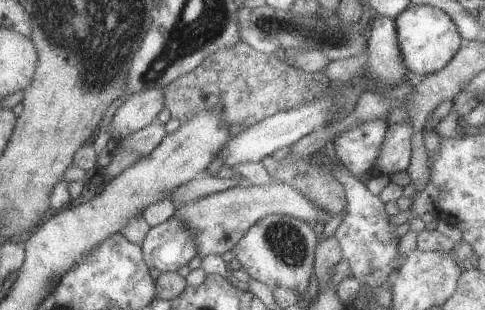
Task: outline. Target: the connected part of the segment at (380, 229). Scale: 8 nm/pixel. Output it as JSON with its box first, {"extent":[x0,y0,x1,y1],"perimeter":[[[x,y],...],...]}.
{"extent":[306,149,405,287],"perimeter":[[[323,149],[306,158],[306,161],[325,166],[343,186],[346,195],[345,216],[341,218],[341,224],[337,226],[333,236],[339,244],[341,258],[347,260],[350,276],[368,287],[381,287],[388,279],[389,274],[400,266],[402,258],[405,256],[399,256],[399,250],[397,250],[399,238],[395,236],[396,226],[389,222],[389,218],[383,210],[384,203],[367,190],[361,177],[353,176],[335,158],[327,157]]]}

